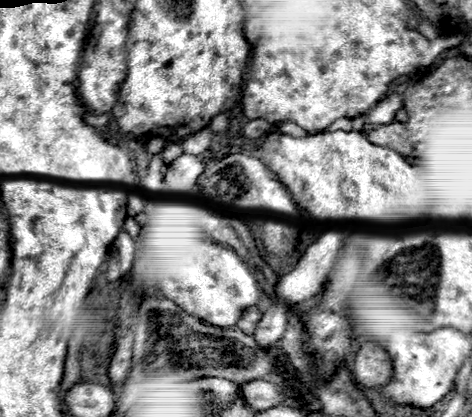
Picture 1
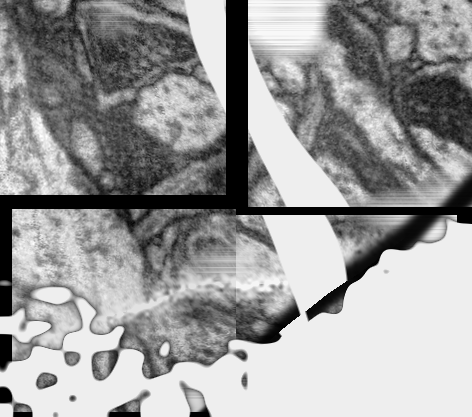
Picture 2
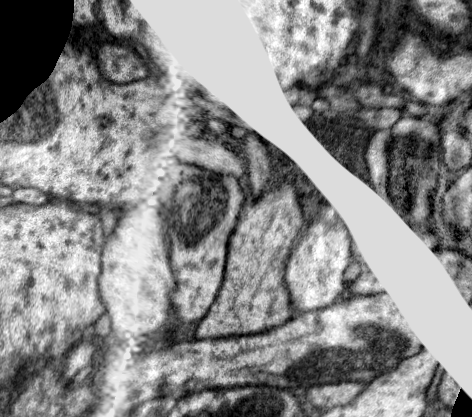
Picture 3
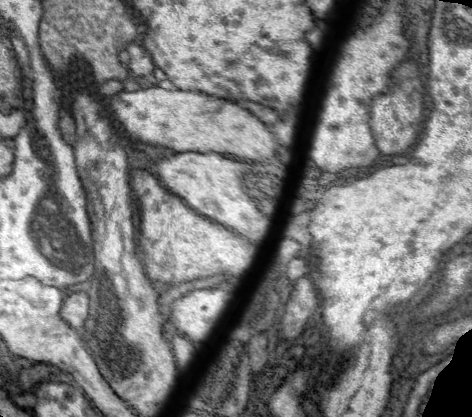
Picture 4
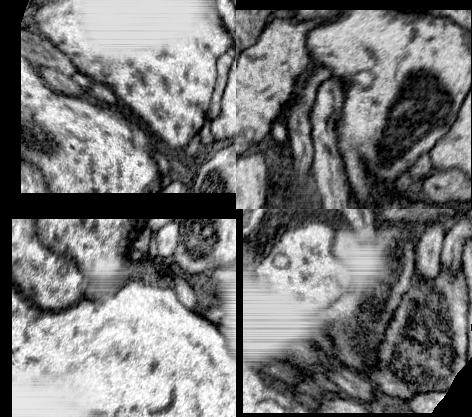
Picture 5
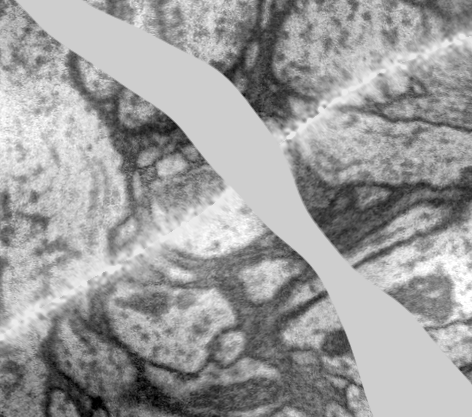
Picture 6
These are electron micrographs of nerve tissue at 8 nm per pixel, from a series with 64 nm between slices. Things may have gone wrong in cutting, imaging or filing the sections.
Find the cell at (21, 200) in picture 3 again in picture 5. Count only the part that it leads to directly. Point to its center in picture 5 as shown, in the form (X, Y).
(101, 92)

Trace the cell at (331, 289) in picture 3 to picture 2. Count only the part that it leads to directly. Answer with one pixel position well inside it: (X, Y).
(188, 111)

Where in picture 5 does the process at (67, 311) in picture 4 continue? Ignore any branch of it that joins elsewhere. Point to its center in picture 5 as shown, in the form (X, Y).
(443, 188)

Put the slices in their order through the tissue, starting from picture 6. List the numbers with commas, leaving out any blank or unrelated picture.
6, 5, 1, 2, 4, 3

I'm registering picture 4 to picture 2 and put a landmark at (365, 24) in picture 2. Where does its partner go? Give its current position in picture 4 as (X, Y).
(96, 343)

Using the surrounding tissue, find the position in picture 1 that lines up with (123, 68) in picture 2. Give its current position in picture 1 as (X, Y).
(173, 325)

